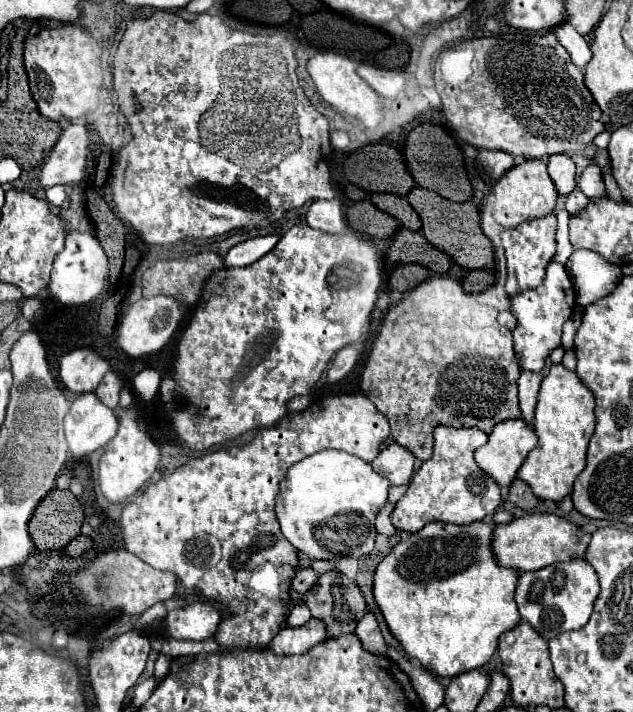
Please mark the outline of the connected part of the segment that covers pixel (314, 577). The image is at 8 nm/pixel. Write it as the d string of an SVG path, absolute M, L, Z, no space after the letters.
M303 564L299 568L299 572L297 572L297 578L293 578L291 588L297 590L299 594L307 594L311 588L317 586L317 580L319 580L319 574L313 568L309 568L309 566Z

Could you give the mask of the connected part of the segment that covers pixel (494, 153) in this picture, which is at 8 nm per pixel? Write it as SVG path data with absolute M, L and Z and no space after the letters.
M479 150L477 160L485 168L485 172L497 180L511 168L513 156L507 152L501 152L501 150Z

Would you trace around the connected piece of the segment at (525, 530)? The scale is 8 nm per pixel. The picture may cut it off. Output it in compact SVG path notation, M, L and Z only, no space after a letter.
M533 512L509 524L499 524L493 532L493 552L497 554L497 562L521 572L541 570L553 562L567 562L571 558L585 558L587 546L589 534L583 534L575 524L561 516L543 512Z

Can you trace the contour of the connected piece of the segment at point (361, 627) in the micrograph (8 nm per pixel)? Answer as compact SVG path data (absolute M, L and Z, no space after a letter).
M367 612L363 620L357 624L355 634L359 634L361 642L365 642L367 650L373 650L373 654L385 654L385 640L381 636L379 624L375 620L373 612Z

